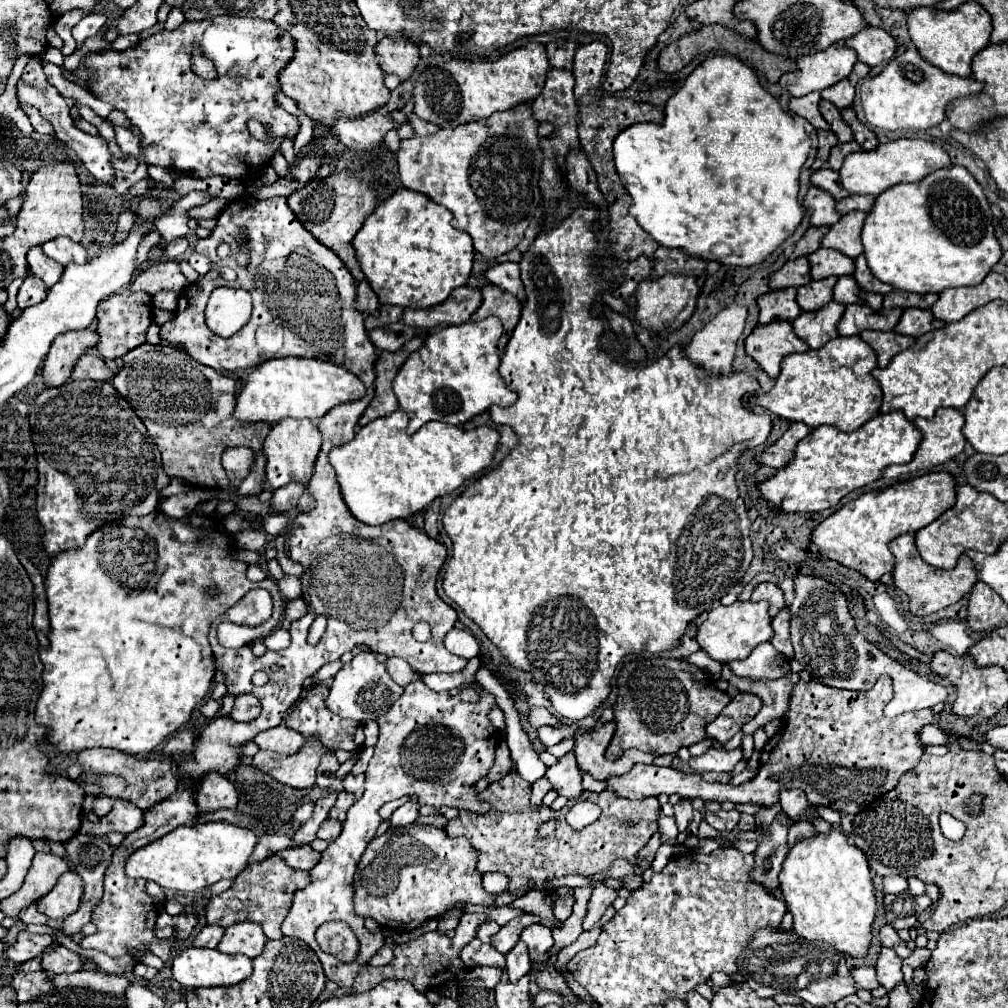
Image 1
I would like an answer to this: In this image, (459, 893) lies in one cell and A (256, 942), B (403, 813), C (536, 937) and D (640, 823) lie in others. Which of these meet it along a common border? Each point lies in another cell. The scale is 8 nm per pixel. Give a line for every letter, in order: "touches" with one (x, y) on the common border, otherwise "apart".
A: apart
B: touches (402, 826)
C: apart
D: touches (469, 843)

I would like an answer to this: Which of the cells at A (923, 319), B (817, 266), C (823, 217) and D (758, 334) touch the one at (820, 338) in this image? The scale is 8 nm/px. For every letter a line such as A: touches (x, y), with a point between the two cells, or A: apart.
A: apart
B: apart
C: apart
D: touches (799, 337)

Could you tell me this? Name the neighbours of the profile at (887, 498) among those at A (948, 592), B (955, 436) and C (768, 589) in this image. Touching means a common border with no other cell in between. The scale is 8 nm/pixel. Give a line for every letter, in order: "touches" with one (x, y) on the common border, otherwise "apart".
A: touches (891, 552)
B: touches (917, 473)
C: apart

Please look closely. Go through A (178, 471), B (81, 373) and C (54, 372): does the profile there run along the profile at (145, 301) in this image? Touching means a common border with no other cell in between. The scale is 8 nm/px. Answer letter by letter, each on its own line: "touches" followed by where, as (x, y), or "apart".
A: touches (134, 347)
B: touches (99, 354)
C: touches (98, 339)

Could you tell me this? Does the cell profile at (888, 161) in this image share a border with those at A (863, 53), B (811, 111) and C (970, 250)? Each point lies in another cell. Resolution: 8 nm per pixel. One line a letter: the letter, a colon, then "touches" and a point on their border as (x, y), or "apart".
A: apart
B: apart
C: touches (913, 182)

